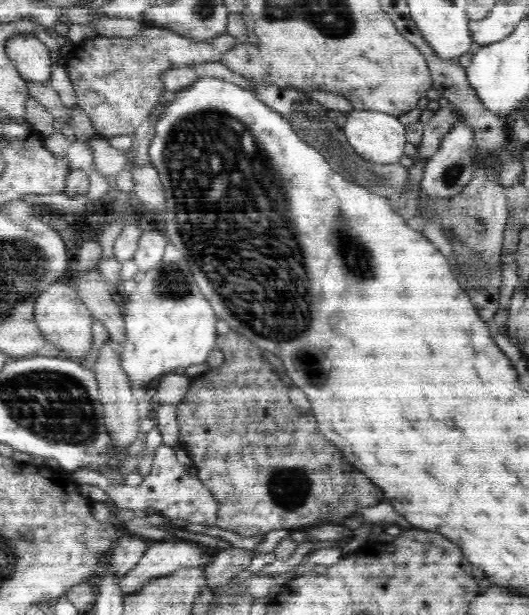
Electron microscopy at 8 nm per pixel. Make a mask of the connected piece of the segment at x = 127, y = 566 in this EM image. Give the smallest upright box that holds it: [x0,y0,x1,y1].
[109,532,147,576]

